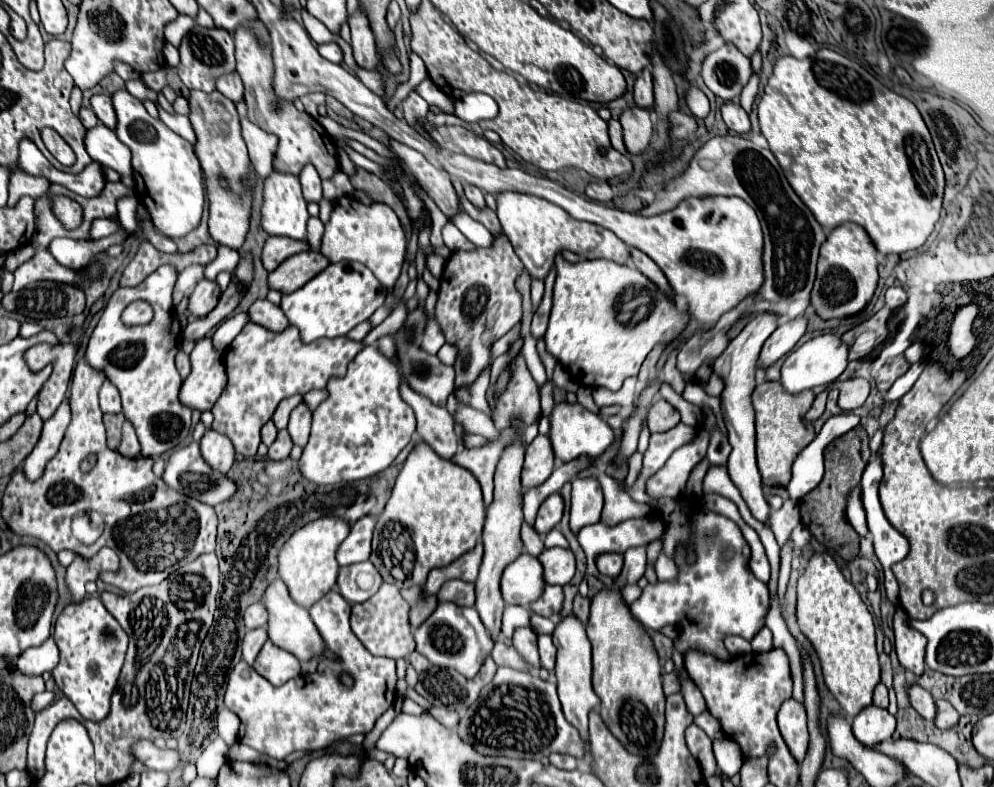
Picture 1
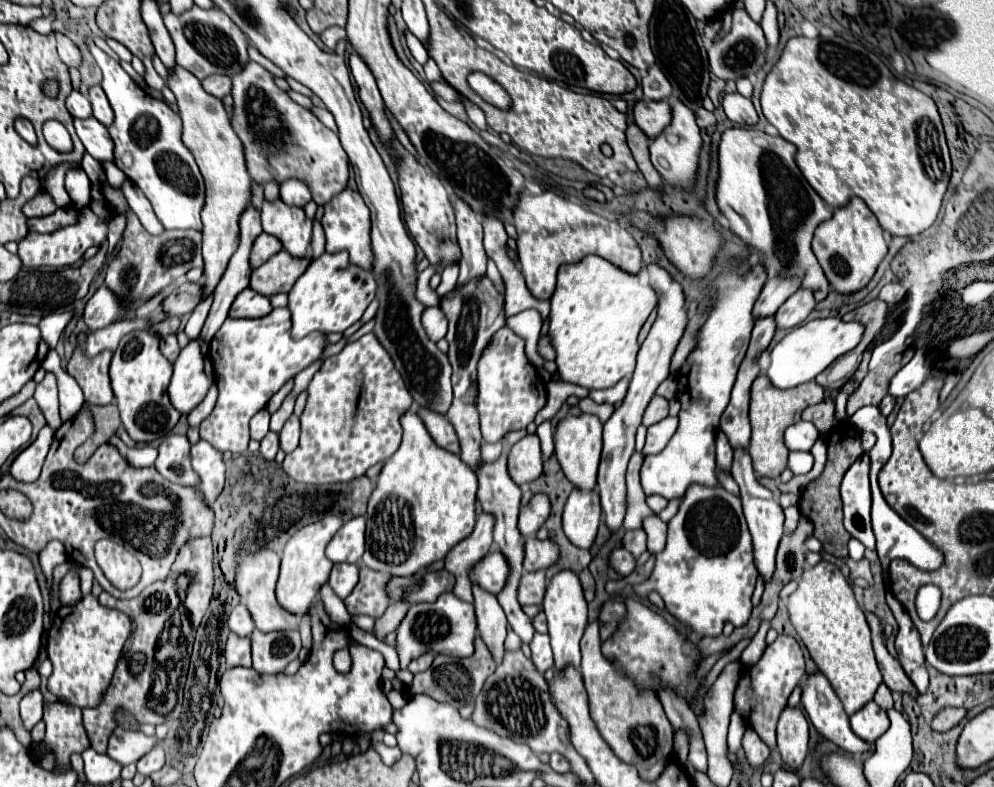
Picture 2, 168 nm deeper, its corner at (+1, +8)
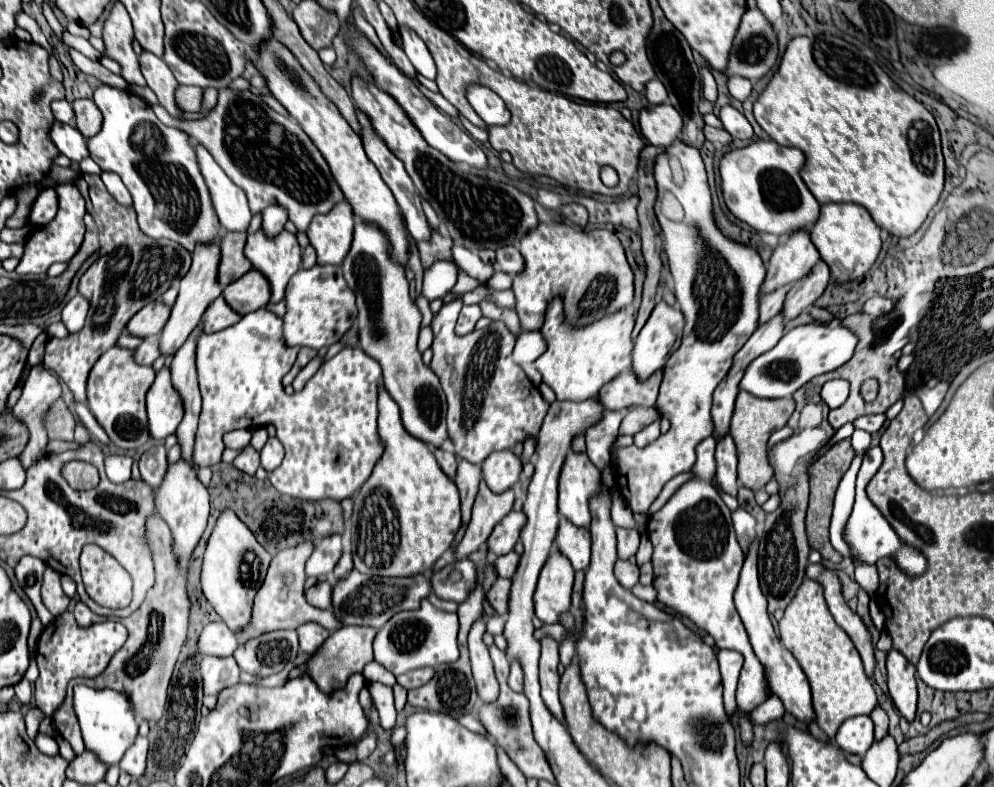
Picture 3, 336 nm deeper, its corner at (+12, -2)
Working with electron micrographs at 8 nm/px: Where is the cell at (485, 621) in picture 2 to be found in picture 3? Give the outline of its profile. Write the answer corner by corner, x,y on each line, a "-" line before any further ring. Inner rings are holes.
478,618
472,624
472,630
468,634
468,648
470,648
470,662
472,662
472,672
474,672
478,694
484,702
490,702
490,700
496,700
498,696
498,680
494,676
490,650
482,640
484,632
486,632
486,620

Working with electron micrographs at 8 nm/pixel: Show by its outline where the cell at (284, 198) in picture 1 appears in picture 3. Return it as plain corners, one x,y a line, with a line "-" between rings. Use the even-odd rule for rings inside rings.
258,230
254,234
248,234
244,254
252,266
268,278
272,286
270,302
280,302
284,298
288,280
302,266
302,248
296,240
296,234
282,230
276,236
268,236

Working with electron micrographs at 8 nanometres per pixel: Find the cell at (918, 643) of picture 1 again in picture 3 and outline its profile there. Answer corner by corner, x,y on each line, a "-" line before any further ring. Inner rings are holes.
892,648
888,652
888,690
890,698
894,700
894,706
900,710
900,714
912,722
916,716
916,668
906,660
902,652

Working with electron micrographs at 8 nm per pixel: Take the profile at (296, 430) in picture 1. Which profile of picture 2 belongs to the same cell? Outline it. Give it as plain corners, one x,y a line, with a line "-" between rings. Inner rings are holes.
291,416
285,422
283,430
279,432
279,448
285,454
289,454
289,452
293,452
297,448
297,444
299,444
299,418

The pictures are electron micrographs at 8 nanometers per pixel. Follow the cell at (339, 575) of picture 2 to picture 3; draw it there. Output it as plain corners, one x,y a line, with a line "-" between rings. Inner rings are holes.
322,580
322,582
316,582
312,588
306,590
306,600
316,606
316,608
322,608
322,610
328,610
332,608
332,584

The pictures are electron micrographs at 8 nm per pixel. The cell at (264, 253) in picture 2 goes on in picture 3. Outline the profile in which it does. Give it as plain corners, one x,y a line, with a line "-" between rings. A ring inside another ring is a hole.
228,232
222,240
222,260
220,260
220,284
228,286
236,278
244,276
248,270
252,270
252,262
244,256
246,246
246,234
242,232

